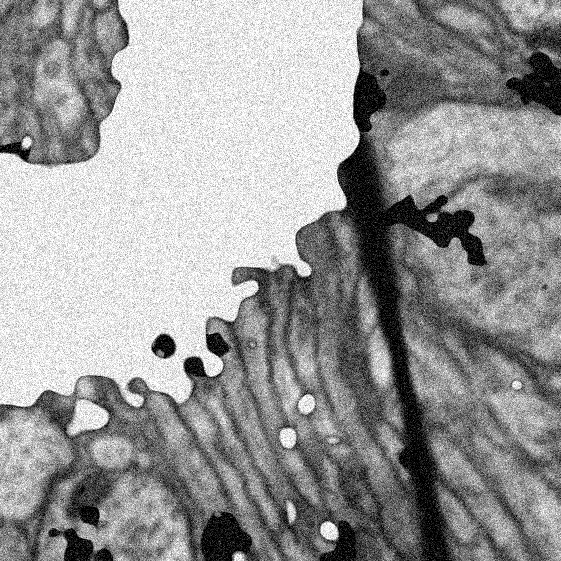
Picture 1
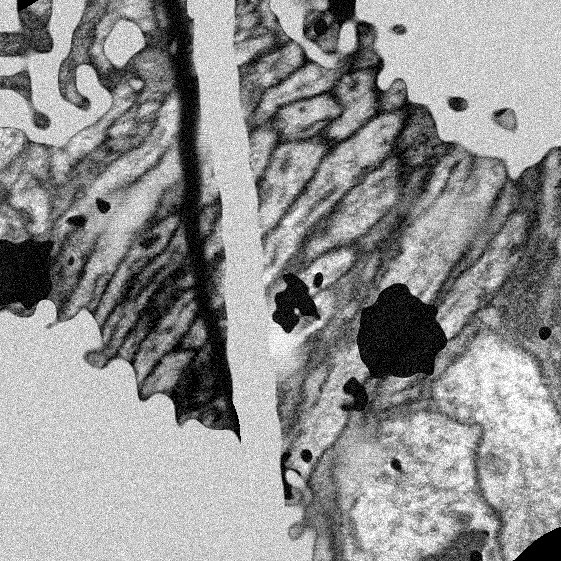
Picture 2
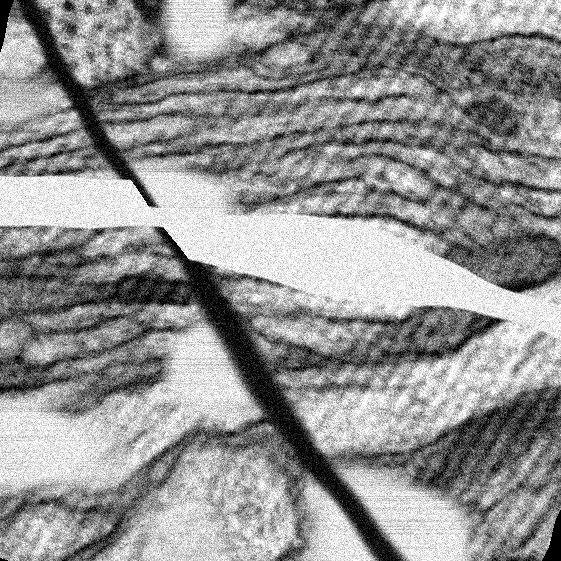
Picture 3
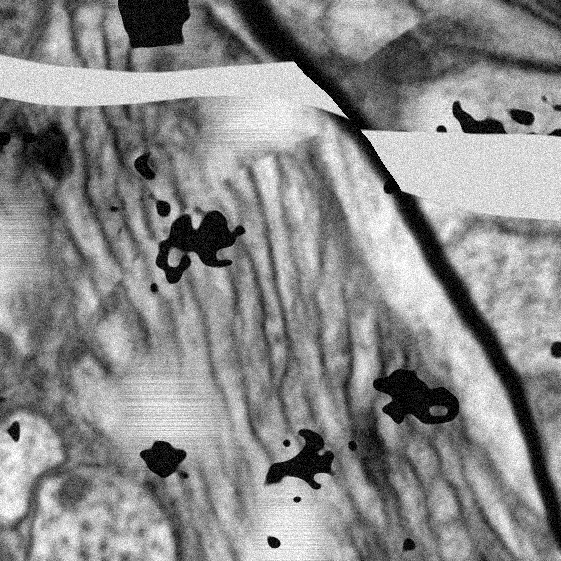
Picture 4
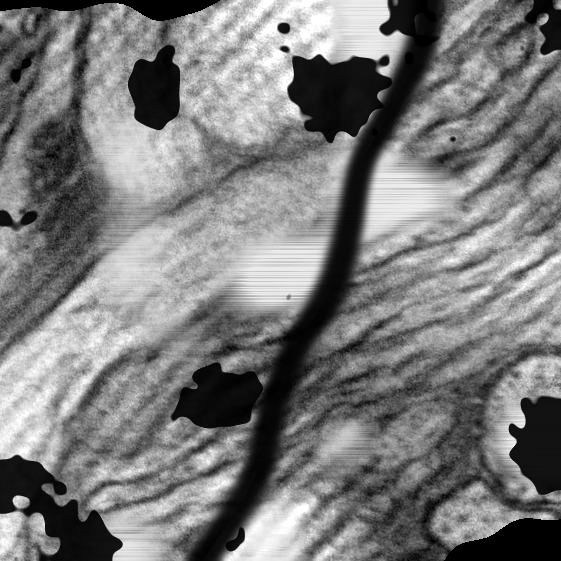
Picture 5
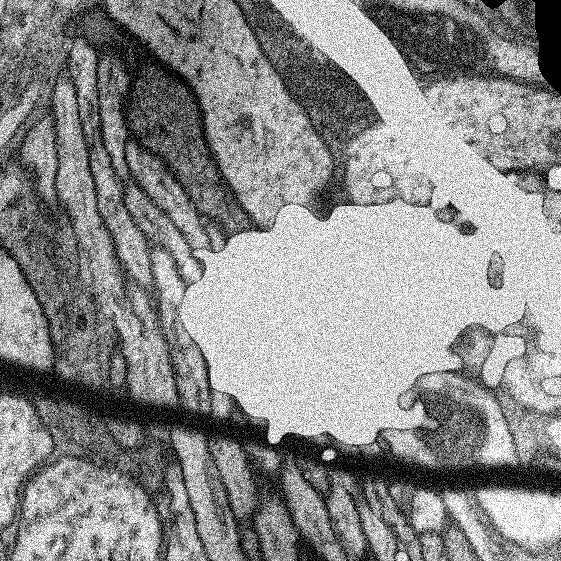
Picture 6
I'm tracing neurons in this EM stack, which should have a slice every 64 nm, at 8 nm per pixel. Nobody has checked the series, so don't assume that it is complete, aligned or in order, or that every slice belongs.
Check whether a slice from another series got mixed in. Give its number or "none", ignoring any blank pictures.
none

